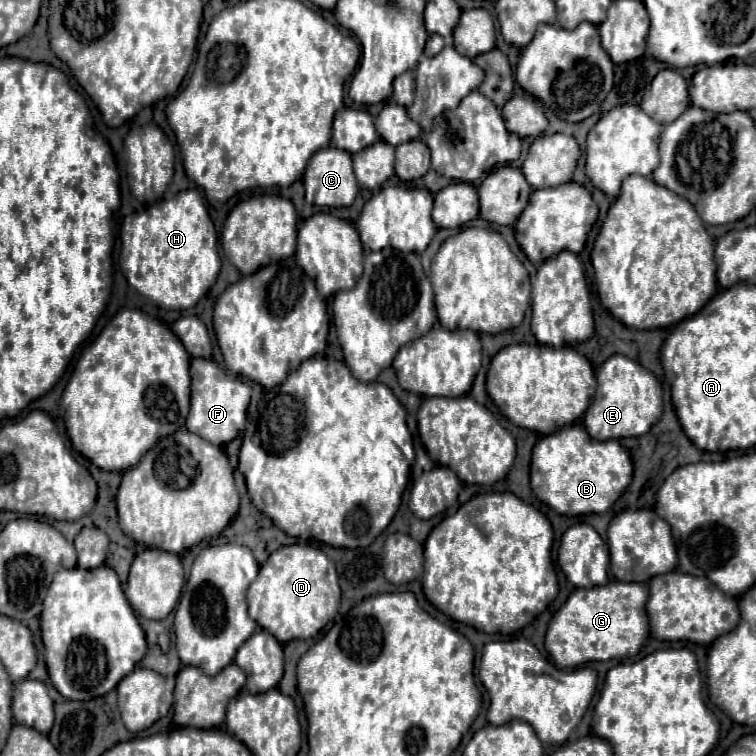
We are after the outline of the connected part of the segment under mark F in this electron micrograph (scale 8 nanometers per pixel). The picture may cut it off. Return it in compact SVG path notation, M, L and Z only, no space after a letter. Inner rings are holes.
M193 358L191 360L191 412L186 418L189 432L209 440L215 446L231 442L245 426L247 406L251 400L251 386L237 378L229 378L213 360Z

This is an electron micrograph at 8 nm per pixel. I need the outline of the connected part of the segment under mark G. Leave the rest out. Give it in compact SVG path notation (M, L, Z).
M609 582L589 590L577 588L549 622L545 636L547 652L559 668L575 668L593 660L637 656L649 634L649 622L645 620L647 596L647 586L639 582Z

